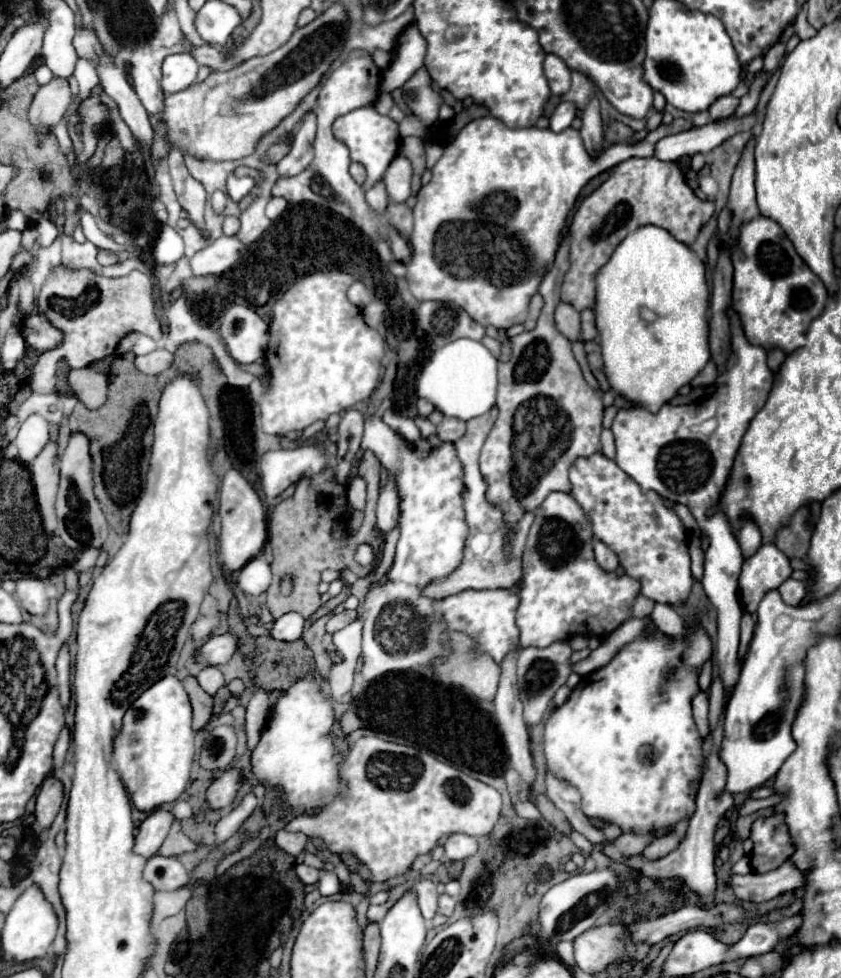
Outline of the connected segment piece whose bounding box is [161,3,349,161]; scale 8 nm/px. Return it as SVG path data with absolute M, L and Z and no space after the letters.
M335 3L327 11L323 11L315 21L311 21L305 27L299 27L293 33L293 37L277 51L263 57L247 59L243 65L231 71L211 73L201 85L193 85L175 95L167 95L161 119L169 127L167 131L169 143L179 145L183 151L199 159L227 161L227 159L243 159L251 155L257 143L261 141L261 137L267 135L271 129L275 129L287 115L295 111L301 99L317 87L323 73L327 73L331 63L341 55L341 49L347 41L347 25L349 25L347 9L341 3Z

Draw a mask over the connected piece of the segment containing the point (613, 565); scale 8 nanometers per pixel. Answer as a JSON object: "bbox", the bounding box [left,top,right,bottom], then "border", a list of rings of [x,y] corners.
{"bbox":[595,541,619,571],"border":[[[595,541],[595,559],[605,571],[615,571],[619,567],[619,557],[603,541]]]}

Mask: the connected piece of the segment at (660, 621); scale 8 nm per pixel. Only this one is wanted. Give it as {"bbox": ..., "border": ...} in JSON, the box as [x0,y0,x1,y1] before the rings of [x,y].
{"bbox":[651,605,685,637],"border":[[[655,605],[651,617],[661,633],[665,633],[669,637],[685,635],[685,621],[683,621],[683,617],[677,615],[675,609],[671,609],[667,605]]]}

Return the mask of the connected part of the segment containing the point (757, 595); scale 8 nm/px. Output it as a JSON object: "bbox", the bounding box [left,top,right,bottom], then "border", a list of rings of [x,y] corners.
{"bbox":[739,545,791,613],"border":[[[763,545],[755,555],[745,559],[739,577],[743,609],[749,613],[757,611],[761,597],[789,579],[791,571],[787,555],[775,545]]]}

